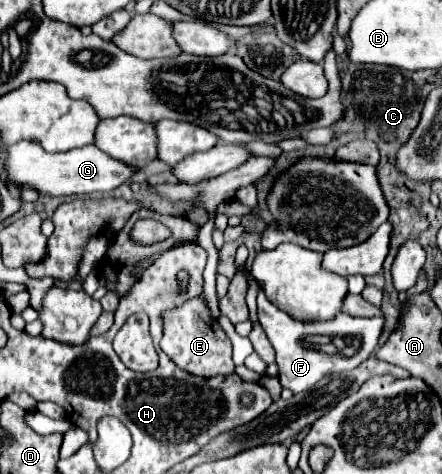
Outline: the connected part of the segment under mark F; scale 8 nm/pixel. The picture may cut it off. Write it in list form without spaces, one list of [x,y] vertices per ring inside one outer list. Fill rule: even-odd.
[[[258,282],[258,316],[260,316],[260,324],[262,324],[268,340],[272,342],[272,346],[276,350],[276,362],[280,366],[278,380],[282,386],[290,388],[294,394],[310,390],[324,376],[338,374],[344,370],[354,370],[358,364],[362,364],[376,348],[378,338],[382,334],[382,326],[384,326],[382,316],[356,318],[356,316],[348,316],[344,312],[340,312],[332,322],[314,322],[314,324],[296,322],[288,314],[284,314],[280,308],[276,308],[274,304],[268,302],[260,282]],[[316,334],[328,336],[334,350],[322,352],[320,348],[312,348],[308,344],[308,340],[314,338]]]

